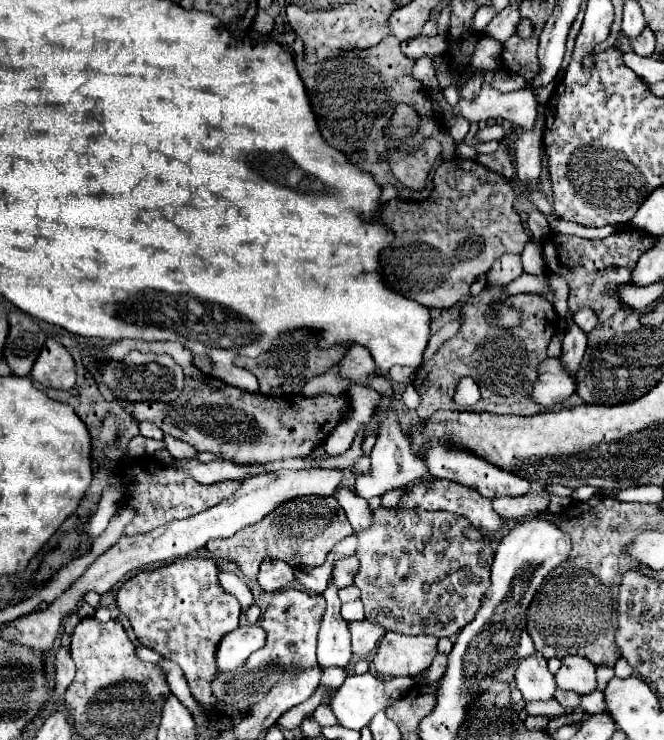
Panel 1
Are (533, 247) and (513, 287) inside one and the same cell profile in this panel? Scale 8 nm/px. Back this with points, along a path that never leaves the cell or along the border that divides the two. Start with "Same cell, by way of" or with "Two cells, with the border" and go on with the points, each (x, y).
Two cells, with the border (523, 273), (531, 274), (534, 276), (543, 276), (547, 278)

